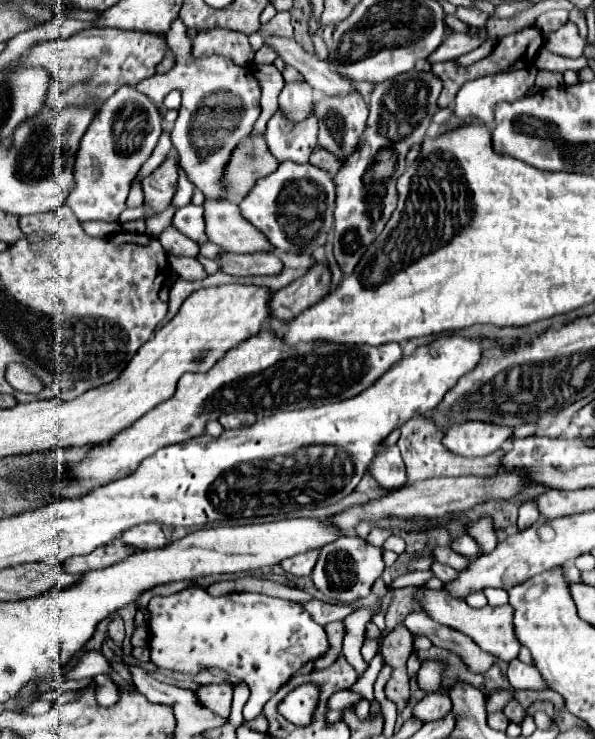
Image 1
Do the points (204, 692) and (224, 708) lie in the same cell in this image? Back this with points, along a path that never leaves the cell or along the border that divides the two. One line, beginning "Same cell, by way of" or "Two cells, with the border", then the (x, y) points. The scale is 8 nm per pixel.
Same cell, by way of (213, 703)

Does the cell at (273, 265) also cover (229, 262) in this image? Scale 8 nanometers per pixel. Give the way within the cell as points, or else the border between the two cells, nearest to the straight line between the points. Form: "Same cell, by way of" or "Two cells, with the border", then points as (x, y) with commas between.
Same cell, by way of (251, 261)

